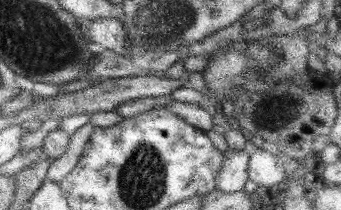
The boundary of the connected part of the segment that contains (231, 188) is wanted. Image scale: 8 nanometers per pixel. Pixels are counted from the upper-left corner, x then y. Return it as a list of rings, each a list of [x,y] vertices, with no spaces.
[[[227,150],[222,154],[222,162],[214,179],[214,190],[225,194],[243,190],[247,182],[248,155],[243,151]]]

